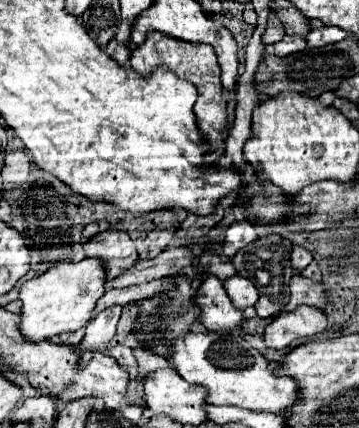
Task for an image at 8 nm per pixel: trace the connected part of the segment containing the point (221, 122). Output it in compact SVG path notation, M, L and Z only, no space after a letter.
M148 31L146 35L146 41L142 45L138 45L134 51L132 51L132 57L130 57L130 67L136 69L138 73L142 75L148 75L152 69L156 69L160 63L168 65L178 77L182 79L188 79L196 85L198 89L198 101L196 101L196 107L194 107L194 113L196 113L196 119L198 119L198 125L200 125L200 131L206 135L206 141L210 143L212 151L206 155L206 161L208 165L212 165L212 161L216 157L220 157L224 153L224 141L228 137L228 113L226 113L226 99L224 99L224 87L220 83L220 65L216 61L216 55L214 55L214 49L210 45L204 45L204 43L184 43L180 39L172 39L164 33L158 33L158 31Z

